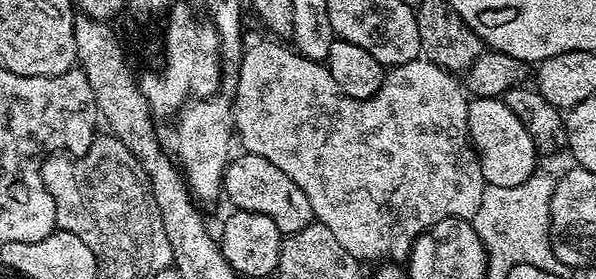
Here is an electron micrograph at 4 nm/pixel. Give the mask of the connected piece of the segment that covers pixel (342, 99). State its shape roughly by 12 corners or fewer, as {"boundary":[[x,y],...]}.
{"boundary":[[279,41],[233,123],[355,259],[479,212],[469,95],[420,57],[354,99]]}

